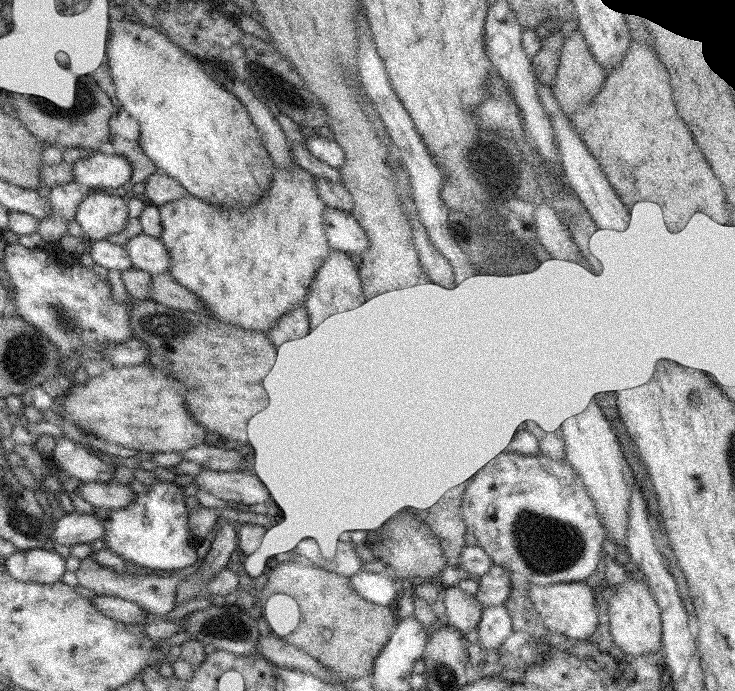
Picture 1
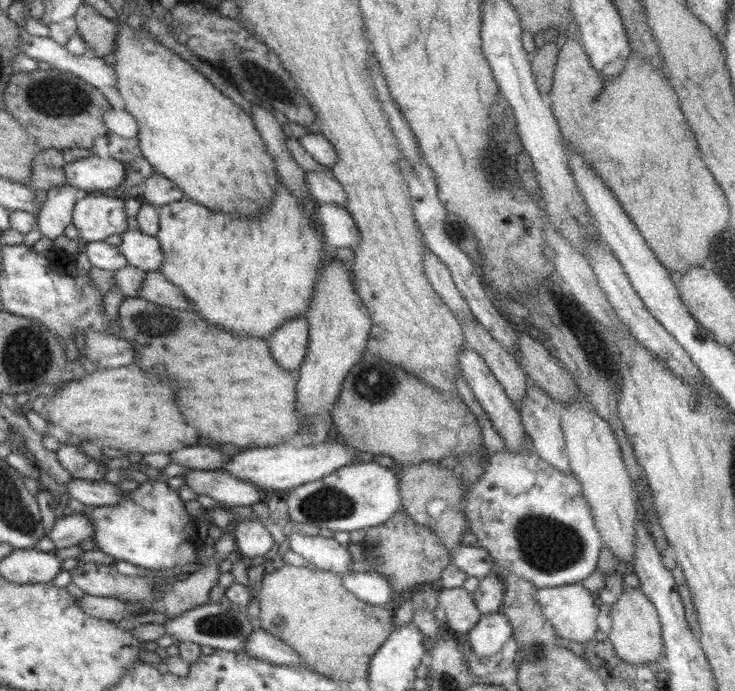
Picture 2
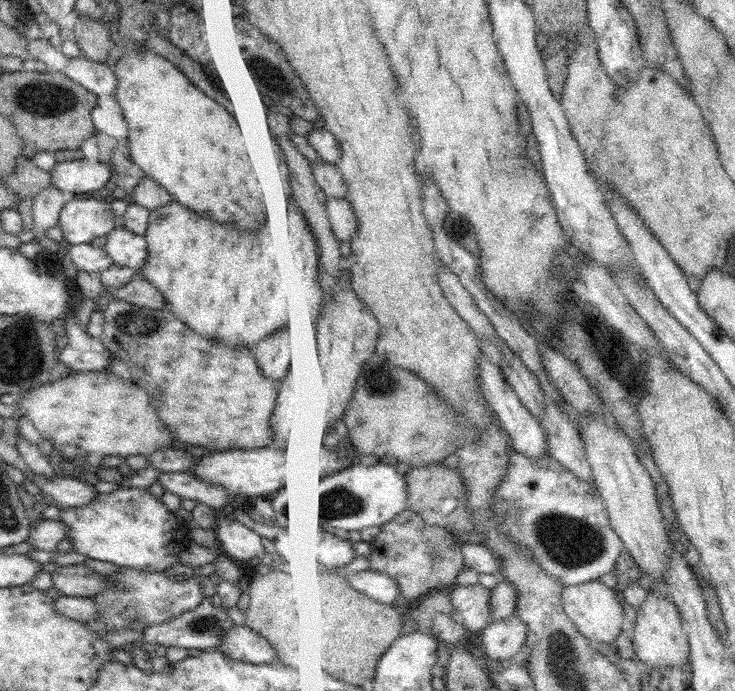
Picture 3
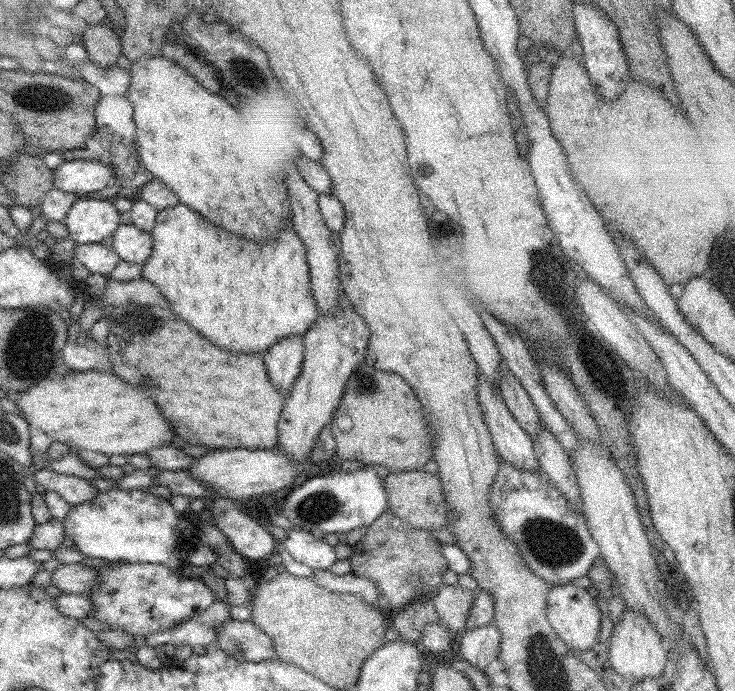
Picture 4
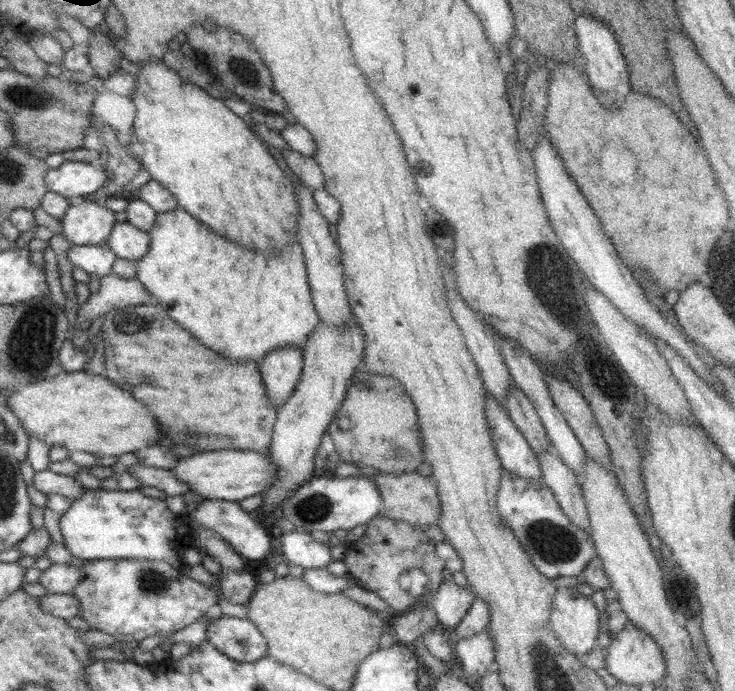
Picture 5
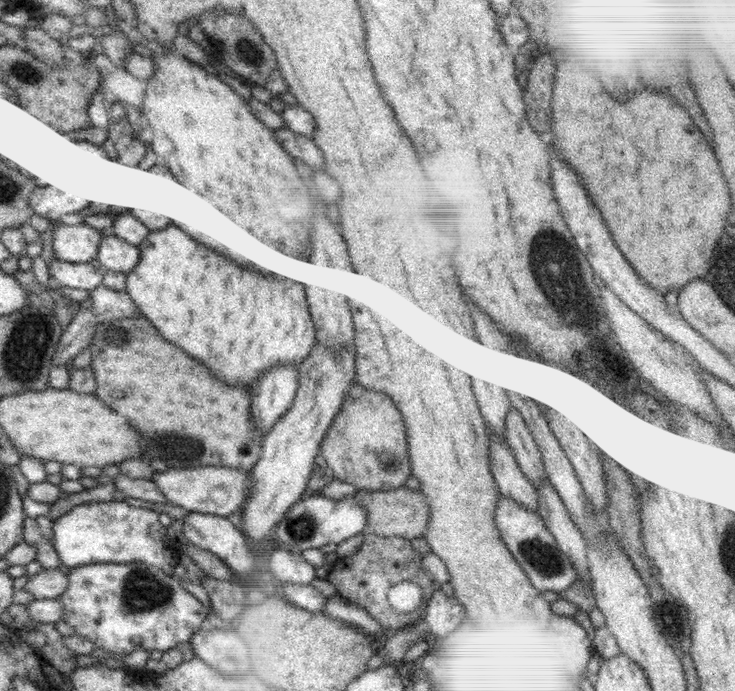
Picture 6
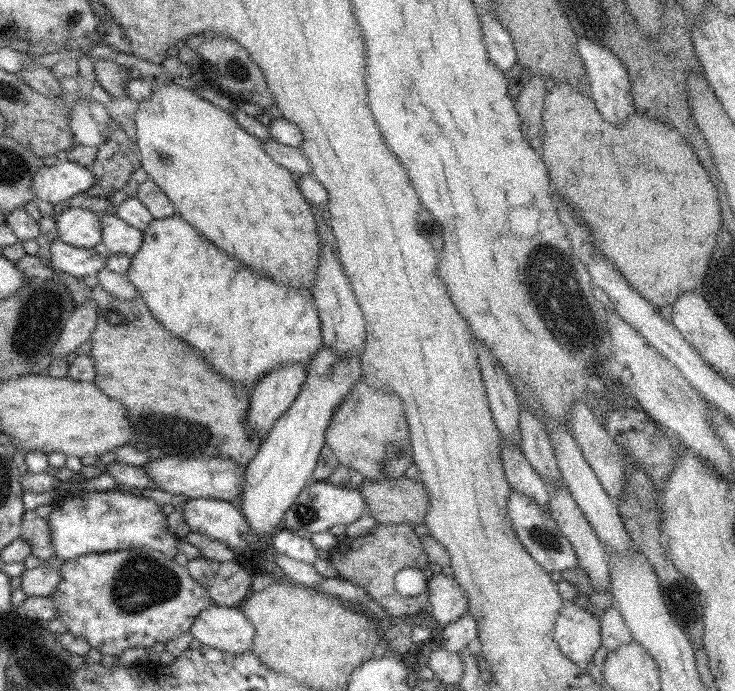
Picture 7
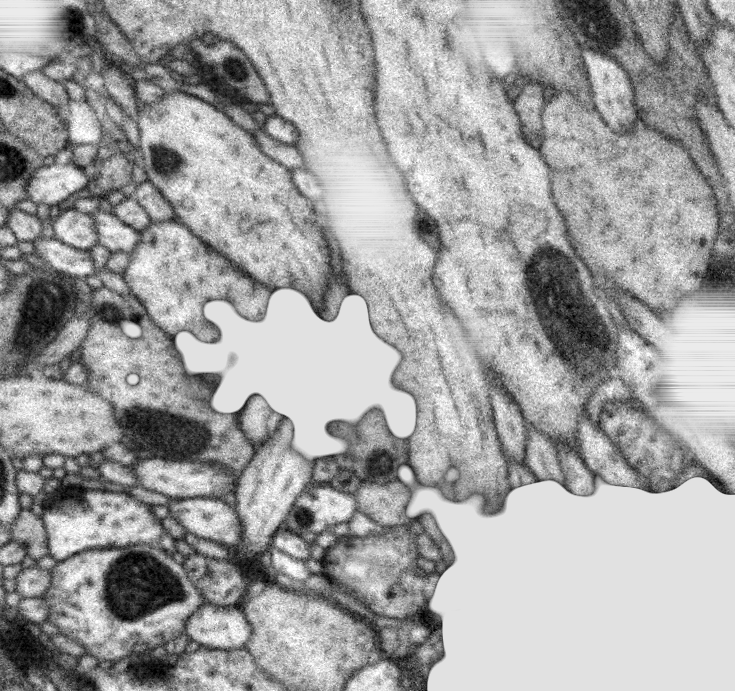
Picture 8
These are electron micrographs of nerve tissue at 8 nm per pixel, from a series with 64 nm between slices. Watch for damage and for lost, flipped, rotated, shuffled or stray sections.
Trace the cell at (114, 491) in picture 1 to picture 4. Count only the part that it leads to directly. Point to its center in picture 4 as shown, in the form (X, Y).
(75, 490)

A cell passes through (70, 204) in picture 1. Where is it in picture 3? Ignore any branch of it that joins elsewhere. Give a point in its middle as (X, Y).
(48, 204)

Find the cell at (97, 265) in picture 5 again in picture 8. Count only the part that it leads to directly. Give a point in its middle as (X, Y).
(60, 258)

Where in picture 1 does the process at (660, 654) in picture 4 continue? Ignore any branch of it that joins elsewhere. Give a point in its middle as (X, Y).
(635, 618)

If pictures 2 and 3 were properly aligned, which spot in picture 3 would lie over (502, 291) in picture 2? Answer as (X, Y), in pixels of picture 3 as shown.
(511, 290)

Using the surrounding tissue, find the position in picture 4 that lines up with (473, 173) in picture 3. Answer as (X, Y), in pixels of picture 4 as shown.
(463, 174)

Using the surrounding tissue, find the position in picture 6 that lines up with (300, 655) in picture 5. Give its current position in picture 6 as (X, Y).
(291, 675)

